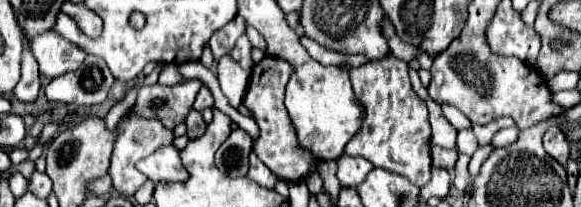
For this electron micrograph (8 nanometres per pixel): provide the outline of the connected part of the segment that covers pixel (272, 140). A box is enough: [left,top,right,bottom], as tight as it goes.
[245,55,313,183]

